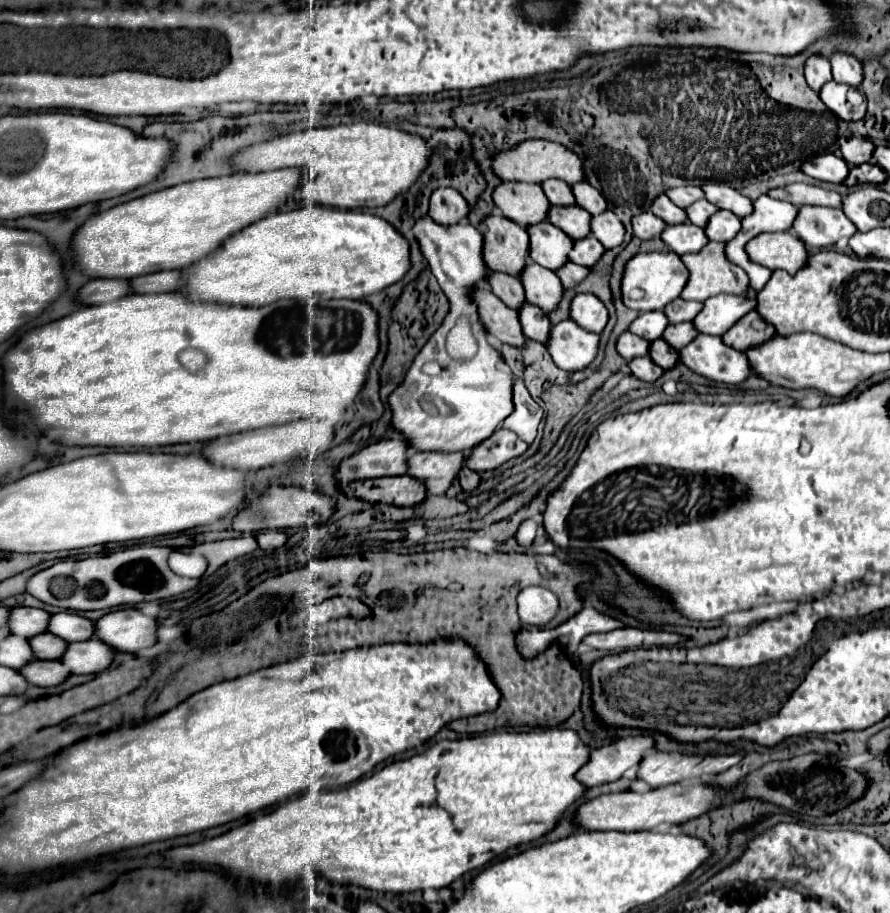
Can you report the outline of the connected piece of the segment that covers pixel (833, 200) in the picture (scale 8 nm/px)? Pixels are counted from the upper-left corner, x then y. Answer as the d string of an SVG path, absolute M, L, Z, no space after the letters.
M788 184L784 188L772 188L768 192L770 198L776 200L786 200L794 206L804 206L804 204L818 204L818 206L832 206L840 208L842 196L838 192L820 188L820 186L810 186L810 184Z

